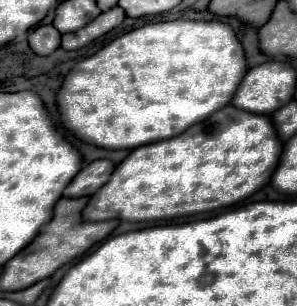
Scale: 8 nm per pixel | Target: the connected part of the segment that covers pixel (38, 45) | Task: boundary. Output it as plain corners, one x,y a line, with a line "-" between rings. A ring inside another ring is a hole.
39,25
29,33
29,45
37,55
51,55
61,43
61,33
53,25

